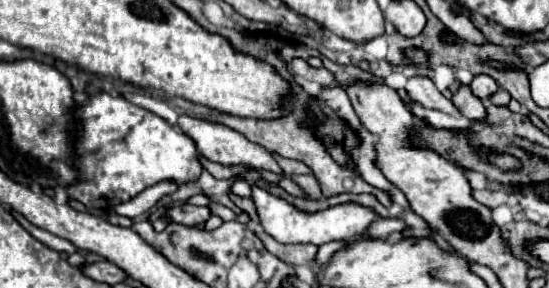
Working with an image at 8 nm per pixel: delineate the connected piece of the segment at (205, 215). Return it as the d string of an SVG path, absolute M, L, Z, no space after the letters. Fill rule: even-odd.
M183 203L179 207L171 207L165 217L169 221L177 221L177 223L185 223L185 225L203 225L209 217L211 217L211 211L209 207L193 207L189 203Z

